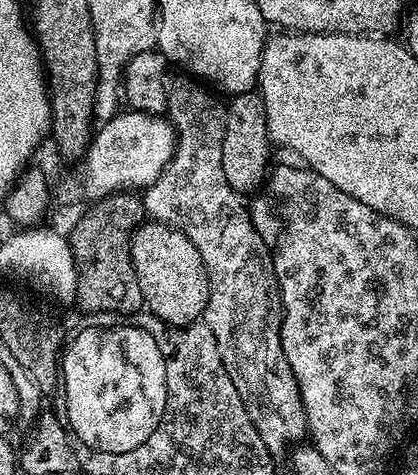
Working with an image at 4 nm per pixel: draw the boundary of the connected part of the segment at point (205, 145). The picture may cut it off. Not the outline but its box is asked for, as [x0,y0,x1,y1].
[145,81,308,455]

